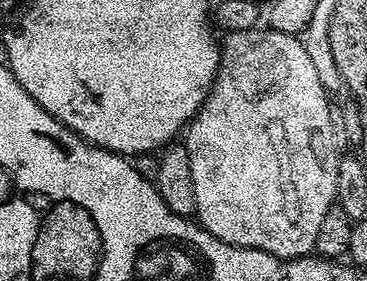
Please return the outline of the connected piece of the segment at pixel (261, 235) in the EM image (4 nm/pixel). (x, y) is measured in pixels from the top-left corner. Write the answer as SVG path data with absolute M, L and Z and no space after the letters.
M260 27L228 34L220 42L221 62L217 68L217 75L213 79L213 85L209 89L209 97L202 103L201 109L184 130L183 144L187 155L191 155L191 180L195 182L195 203L197 204L195 217L202 229L206 229L211 235L215 235L215 239L228 245L258 249L272 254L301 253L304 257L308 257L315 250L315 235L319 235L323 215L327 215L327 211L337 200L339 145L335 140L335 113L333 115L329 110L329 97L325 94L321 73L317 70L312 55L297 41L300 40L294 34Z

